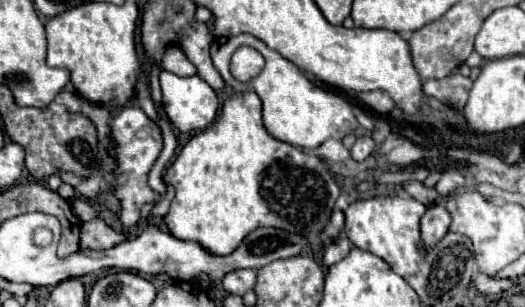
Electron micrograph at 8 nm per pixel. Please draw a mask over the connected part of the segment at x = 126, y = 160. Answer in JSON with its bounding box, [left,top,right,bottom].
[111,106,163,228]

